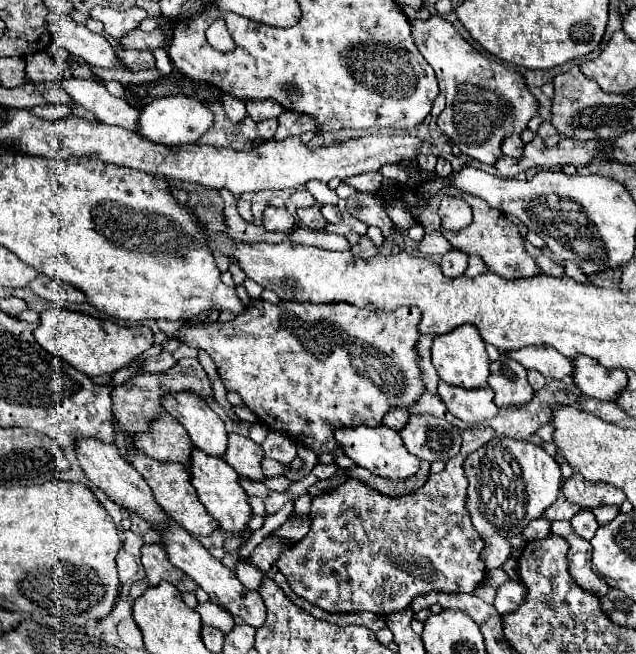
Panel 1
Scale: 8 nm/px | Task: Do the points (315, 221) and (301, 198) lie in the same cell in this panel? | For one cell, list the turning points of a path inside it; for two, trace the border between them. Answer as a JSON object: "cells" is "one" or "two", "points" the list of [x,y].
{"cells":"two","points":[[298,209],[311,207],[311,205],[314,205],[316,202]]}

